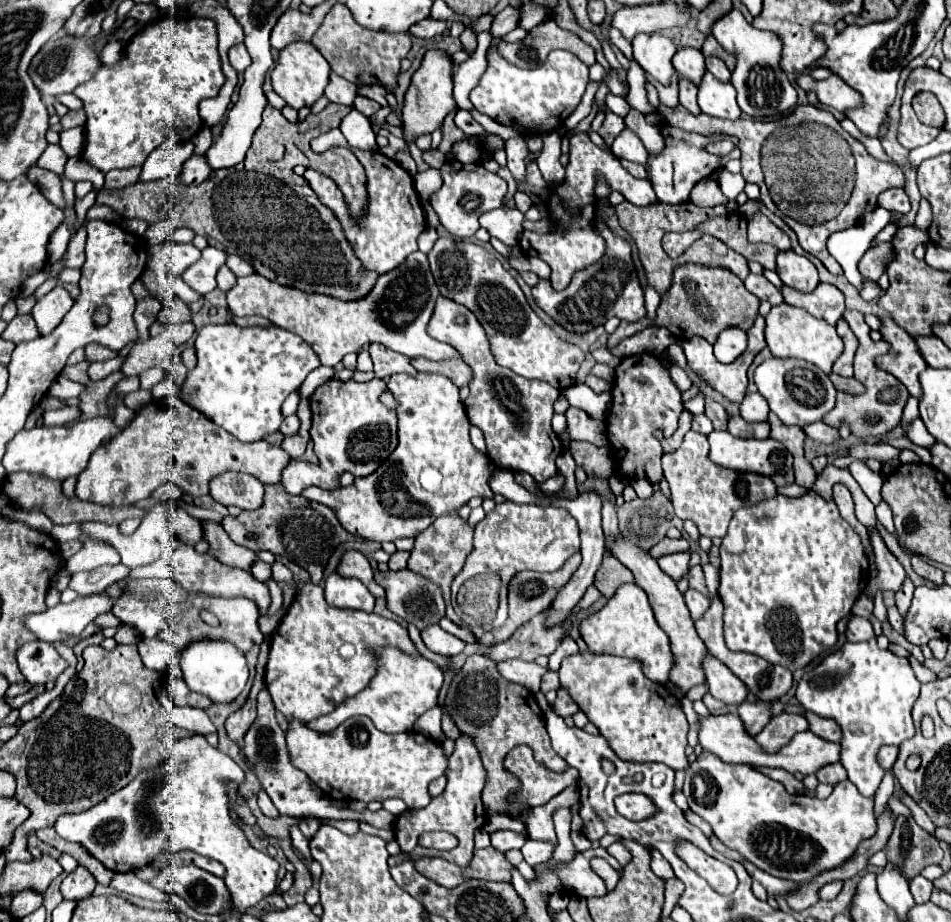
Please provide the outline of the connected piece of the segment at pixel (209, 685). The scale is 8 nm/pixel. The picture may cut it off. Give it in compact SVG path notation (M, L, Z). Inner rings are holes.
M196 641L190 647L182 651L180 657L180 669L184 673L186 685L212 699L214 703L232 703L248 681L248 665L244 653L240 653L234 645L228 645L226 641Z

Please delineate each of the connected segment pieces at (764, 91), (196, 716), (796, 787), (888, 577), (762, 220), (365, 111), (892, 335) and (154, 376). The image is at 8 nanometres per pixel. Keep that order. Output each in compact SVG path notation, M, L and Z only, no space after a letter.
M732 9L720 21L716 21L712 35L716 41L736 57L736 67L732 71L732 85L738 93L740 109L754 119L774 119L780 113L798 105L796 87L780 67L782 59L782 39L774 31L762 31L752 27L738 9Z
M172 707L170 709L170 723L188 729L192 733L200 733L200 735L208 735L208 733L216 733L214 723L210 721L210 717L206 715L206 711L200 709L192 709L192 707Z
M762 767L762 769L758 769L758 771L764 771L764 775L774 777L776 781L780 781L780 783L782 783L790 793L794 793L794 795L802 795L802 793L806 793L804 783L798 781L792 773L784 771L784 769L768 769L768 767Z
M870 529L870 543L876 555L876 567L878 575L870 579L866 585L866 597L876 597L878 591L898 591L906 573L904 567L898 563L898 559L888 551L884 539L880 537L878 529Z
M756 213L748 221L748 241L752 243L768 243L774 245L778 251L788 251L790 249L790 239L788 235L778 229L766 215Z
M358 95L358 97L356 97L356 101L354 101L354 109L358 109L358 111L360 111L362 115L366 115L366 117L372 117L372 115L380 109L380 105L378 105L376 101L368 99L368 97Z
M882 315L880 319L884 323L880 333L892 345L892 349L886 355L878 357L876 363L880 369L898 377L908 387L910 395L918 399L922 393L918 373L928 369L928 363L922 359L916 341L904 329L900 329L888 315Z
M148 369L144 371L144 375L140 375L140 379L144 381L144 389L150 389L154 383L158 383L162 379L164 371L162 369Z

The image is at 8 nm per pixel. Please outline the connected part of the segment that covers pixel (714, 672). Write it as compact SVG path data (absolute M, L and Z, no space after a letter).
M708 655L704 659L704 673L706 673L706 685L714 699L722 701L724 705L740 705L748 697L748 687L730 671L724 663L720 663L716 657Z

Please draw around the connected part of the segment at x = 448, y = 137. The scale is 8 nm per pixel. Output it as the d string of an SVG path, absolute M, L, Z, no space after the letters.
M452 111L446 119L444 119L444 123L442 123L442 131L444 131L444 139L442 139L442 143L438 145L438 151L440 153L444 153L446 155L446 159L454 159L454 153L452 153L452 147L458 143L458 141L462 141L466 135L454 125L454 113L456 111Z

